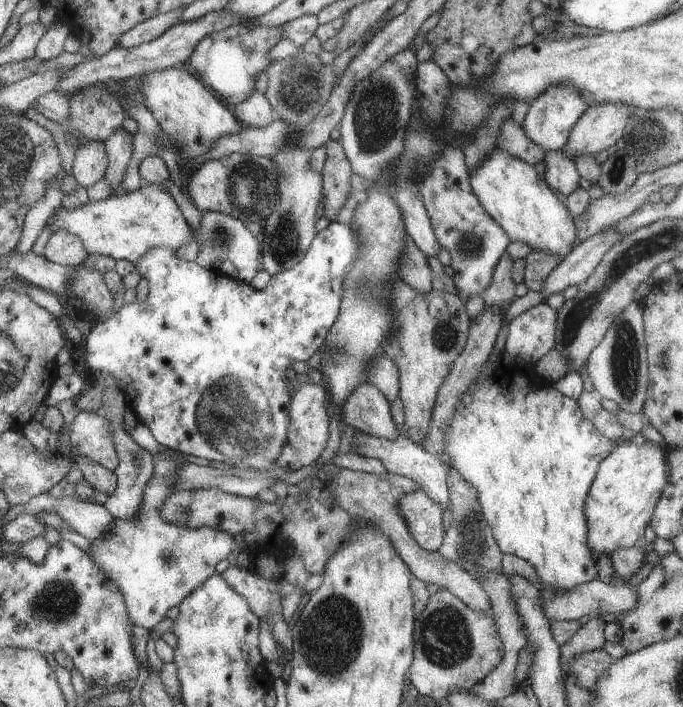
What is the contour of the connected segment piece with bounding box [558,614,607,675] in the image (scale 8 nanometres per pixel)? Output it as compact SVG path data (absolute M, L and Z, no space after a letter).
M599 614L593 616L593 618L589 617L581 623L579 630L575 632L571 640L565 642L565 644L558 645L560 652L559 666L561 666L564 675L567 672L567 668L569 668L569 662L577 654L600 649L603 646L605 642L603 628L605 628L606 623Z

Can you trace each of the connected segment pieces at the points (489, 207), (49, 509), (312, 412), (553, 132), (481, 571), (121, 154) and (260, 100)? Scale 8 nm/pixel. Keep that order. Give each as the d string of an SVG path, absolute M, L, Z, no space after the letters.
M496 147L473 172L469 172L469 181L483 210L512 241L521 240L533 252L547 252L561 259L578 244L574 217L527 162L513 158Z
M41 493L31 498L24 507L30 515L38 512L56 514L71 530L90 541L109 530L114 518L102 504L73 496L54 498Z
M312 383L296 384L295 392L291 394L290 400L290 425L287 426L287 440L283 444L283 450L279 452L279 458L275 458L275 466L287 472L303 468L317 461L319 454L326 448L327 437L330 436L330 422L327 419L325 407L327 405L327 394L324 388Z
M569 84L549 86L547 90L543 90L540 96L533 98L533 101L529 103L527 114L525 114L523 122L520 122L523 134L529 140L533 140L533 144L541 146L544 152L560 150L566 144L571 128L575 126L579 117L586 112L587 107L587 102Z
M448 468L446 472L446 486L451 502L449 526L443 535L442 545L438 551L445 560L451 560L453 564L461 564L465 572L469 572L476 581L487 574L499 574L501 571L502 551L499 550L493 531L487 526L486 518L483 518L482 506L479 506L478 491L469 482L463 480L462 474L454 468Z
M119 125L103 143L107 154L105 182L111 188L119 188L131 158L132 138L122 125Z
M256 89L245 100L232 105L232 109L235 112L235 118L247 127L264 127L275 119L269 99Z

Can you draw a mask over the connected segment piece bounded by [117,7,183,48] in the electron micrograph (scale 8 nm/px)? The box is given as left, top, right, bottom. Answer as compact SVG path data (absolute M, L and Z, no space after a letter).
M177 7L166 13L159 13L149 17L138 25L127 30L119 36L117 43L121 48L134 47L139 43L149 42L163 34L167 28L179 23L179 16L183 12L183 7Z

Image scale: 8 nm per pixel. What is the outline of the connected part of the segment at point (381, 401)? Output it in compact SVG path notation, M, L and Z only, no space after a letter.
M361 382L353 393L343 400L340 419L346 426L357 428L363 434L393 440L401 435L390 411L390 402L385 395L371 383Z

